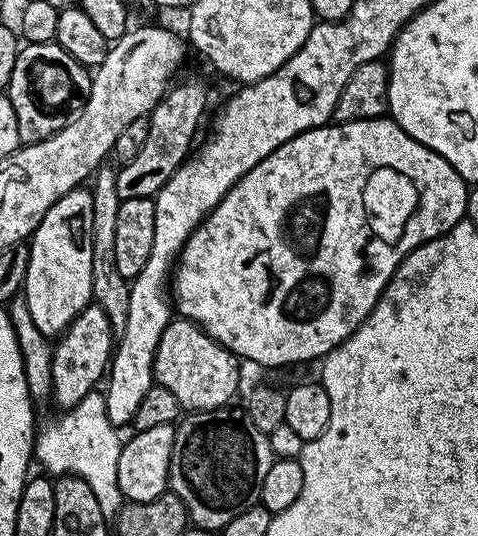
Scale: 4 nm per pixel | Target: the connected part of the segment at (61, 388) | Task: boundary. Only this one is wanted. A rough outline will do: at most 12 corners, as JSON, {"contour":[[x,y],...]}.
{"contour":[[91,301],[57,336],[50,383],[69,409],[103,382],[116,332]]}

